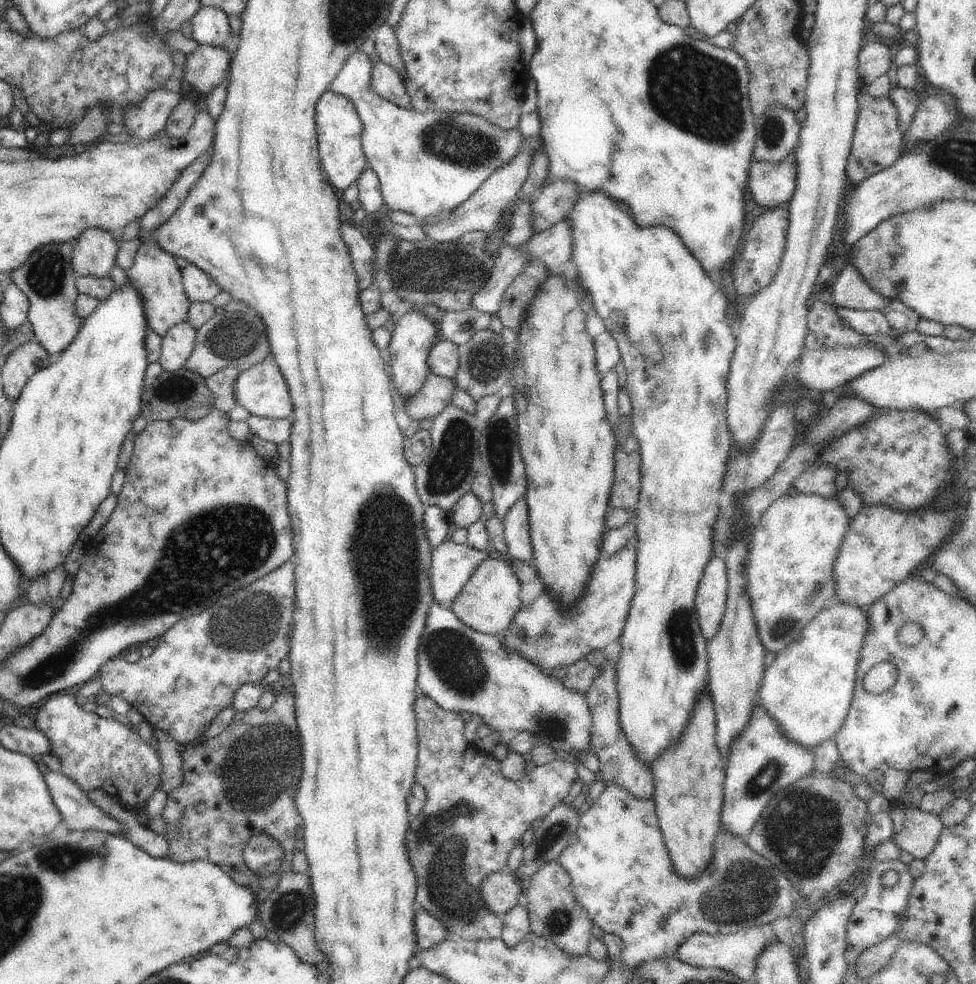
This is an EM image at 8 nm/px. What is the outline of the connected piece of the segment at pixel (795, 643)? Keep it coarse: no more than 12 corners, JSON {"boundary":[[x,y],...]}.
{"boundary":[[831,602],[765,670],[762,706],[816,748],[845,723],[869,627]]}

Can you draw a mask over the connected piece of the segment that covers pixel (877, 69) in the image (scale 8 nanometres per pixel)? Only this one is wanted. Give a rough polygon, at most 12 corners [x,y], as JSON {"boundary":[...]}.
{"boundary":[[866,43],[857,73],[863,86],[888,73],[891,58],[884,43]]}

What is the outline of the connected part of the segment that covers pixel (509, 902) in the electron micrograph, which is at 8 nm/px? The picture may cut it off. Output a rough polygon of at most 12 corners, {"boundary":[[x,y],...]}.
{"boundary":[[506,870],[488,875],[479,893],[503,916],[523,901],[522,881]]}

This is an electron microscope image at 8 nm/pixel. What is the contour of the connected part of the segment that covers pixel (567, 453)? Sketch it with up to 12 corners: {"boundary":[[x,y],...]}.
{"boundary":[[578,277],[527,302],[509,380],[533,564],[565,609],[620,445]]}

